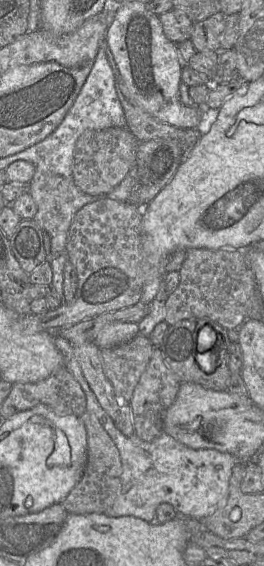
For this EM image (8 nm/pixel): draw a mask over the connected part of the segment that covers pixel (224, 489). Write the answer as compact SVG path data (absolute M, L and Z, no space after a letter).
M54 335L55 345L63 356L65 366L78 381L86 396L87 410L94 413L103 425L105 430L115 442L121 456L123 472L121 475L121 490L113 504L105 511L111 517L134 516L154 525L161 524L156 517L156 509L161 503L170 503L174 506L178 515L190 516L202 519L214 513L224 504L229 494L229 482L233 467L242 463L240 459L230 453L224 453L216 449L193 449L175 440L167 433L162 433L157 439L151 442L140 439L136 434L124 435L114 424L108 412L101 406L96 395L91 389L81 365L74 354L72 344L60 335Z

